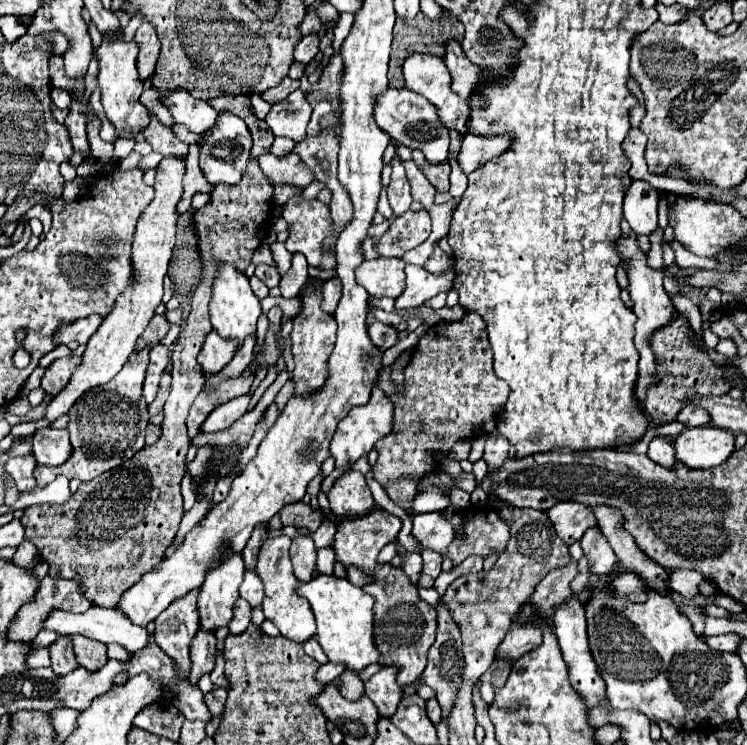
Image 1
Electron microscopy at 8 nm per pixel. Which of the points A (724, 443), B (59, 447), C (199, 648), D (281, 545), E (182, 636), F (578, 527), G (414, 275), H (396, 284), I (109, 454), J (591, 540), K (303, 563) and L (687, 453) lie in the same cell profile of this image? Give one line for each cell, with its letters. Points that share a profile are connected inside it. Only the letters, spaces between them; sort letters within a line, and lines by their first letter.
A L
B
C
D
E
F
G
H
I
J
K

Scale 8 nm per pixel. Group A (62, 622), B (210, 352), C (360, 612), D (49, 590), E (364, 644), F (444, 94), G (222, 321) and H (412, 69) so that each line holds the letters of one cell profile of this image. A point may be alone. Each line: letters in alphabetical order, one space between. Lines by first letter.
A
B
C E
D
F H
G

